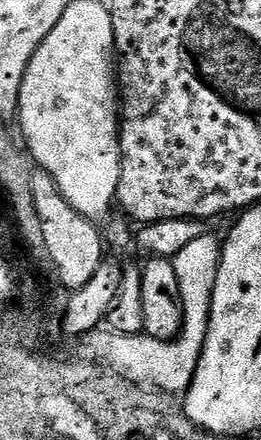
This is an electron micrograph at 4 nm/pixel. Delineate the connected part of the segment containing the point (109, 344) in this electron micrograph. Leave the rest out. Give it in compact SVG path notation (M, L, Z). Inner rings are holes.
M215 235L199 237L189 243L174 259L178 283L182 291L184 304L184 330L174 341L159 341L147 335L135 333L113 333L111 331L93 331L83 338L85 358L95 364L123 375L131 384L151 387L161 394L184 395L192 385L196 374L196 364L204 350L204 340L210 323L210 307L214 295L214 283L218 279L220 266L221 238ZM129 345L136 354L131 357L124 350Z

